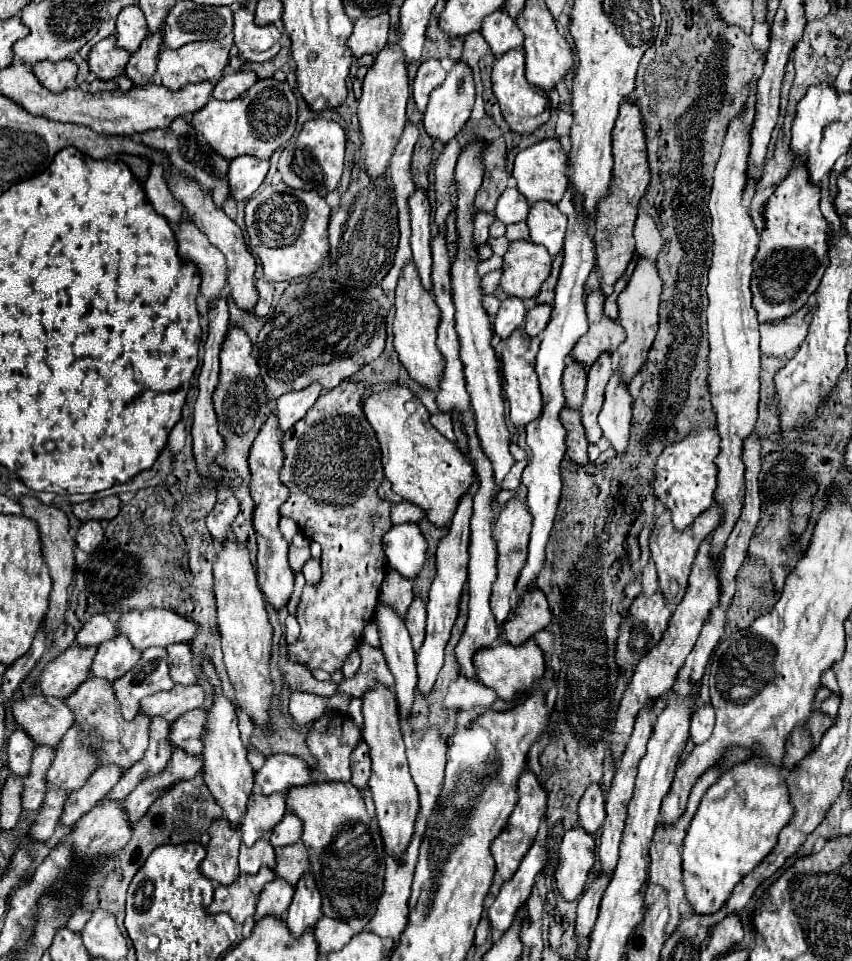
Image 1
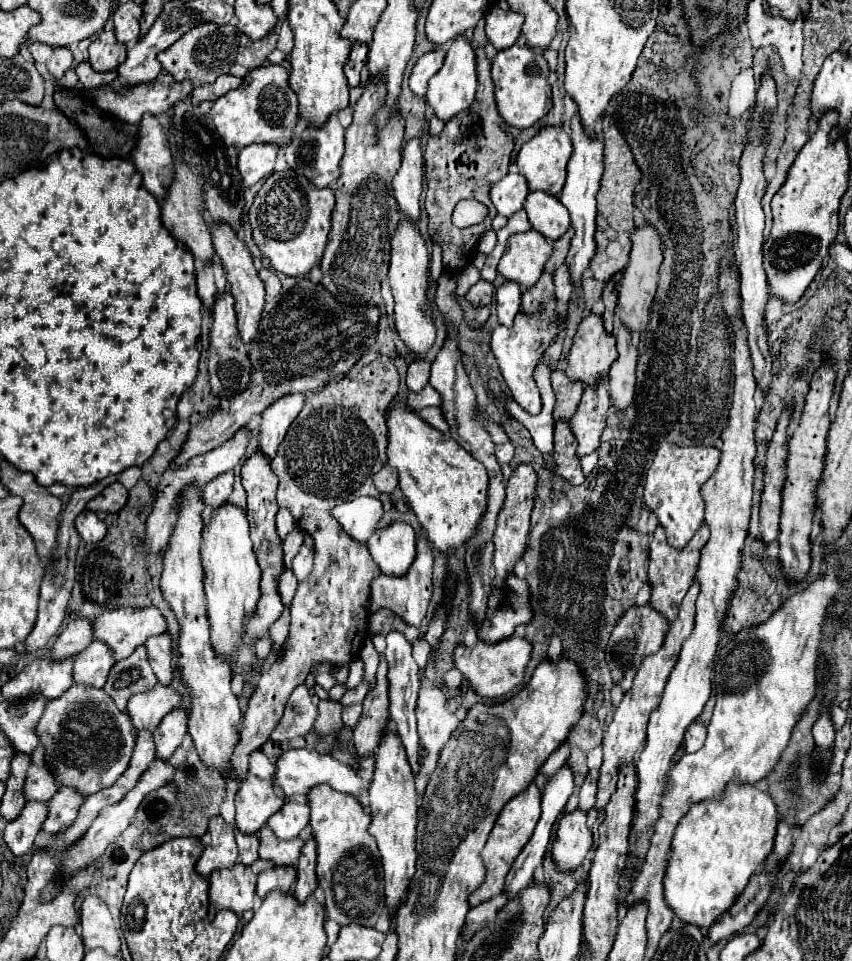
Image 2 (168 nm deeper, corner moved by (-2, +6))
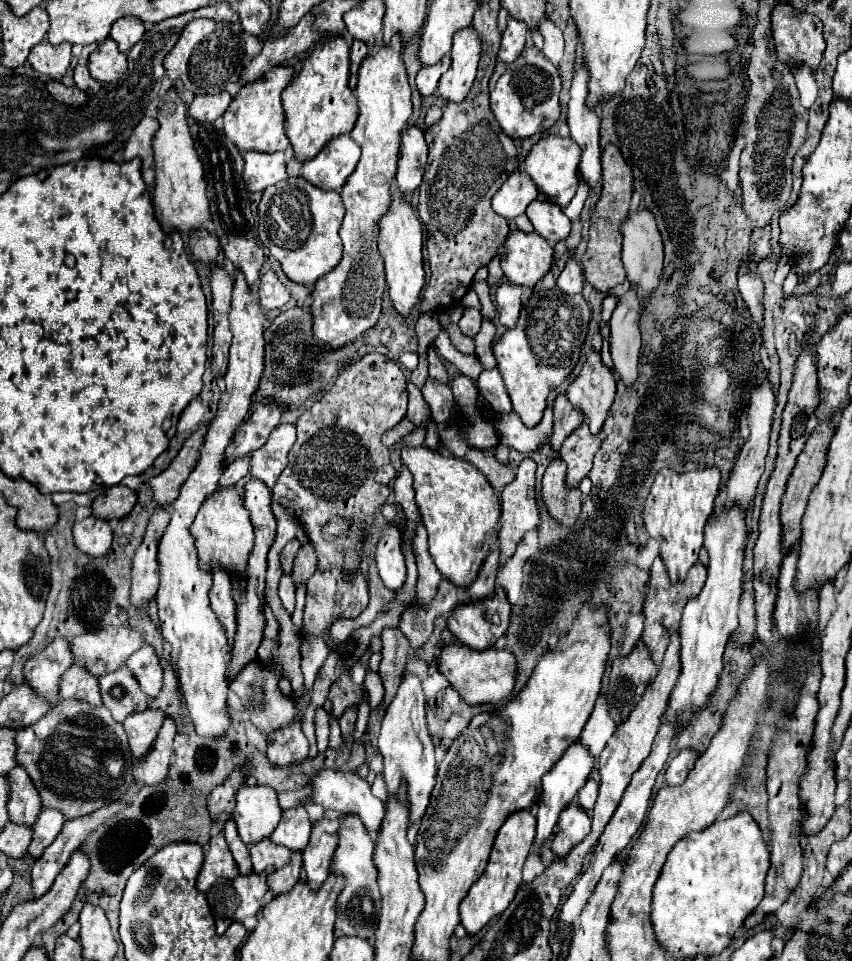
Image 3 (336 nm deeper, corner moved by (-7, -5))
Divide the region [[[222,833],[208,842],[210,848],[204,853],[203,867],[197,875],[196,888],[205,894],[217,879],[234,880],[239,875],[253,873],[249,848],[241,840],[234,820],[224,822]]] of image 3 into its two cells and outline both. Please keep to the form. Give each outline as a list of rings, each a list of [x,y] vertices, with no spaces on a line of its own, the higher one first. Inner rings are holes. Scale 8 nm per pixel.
[[[227,820],[224,822],[224,826],[225,828],[222,834],[225,835],[225,841],[227,842],[228,848],[230,848],[235,863],[237,863],[240,875],[249,876],[253,873],[253,864],[249,848],[243,840],[241,840],[234,820]]]
[[[222,833],[213,836],[208,842],[210,848],[204,853],[203,867],[197,875],[196,888],[205,894],[217,879],[234,880],[240,875],[230,848]]]

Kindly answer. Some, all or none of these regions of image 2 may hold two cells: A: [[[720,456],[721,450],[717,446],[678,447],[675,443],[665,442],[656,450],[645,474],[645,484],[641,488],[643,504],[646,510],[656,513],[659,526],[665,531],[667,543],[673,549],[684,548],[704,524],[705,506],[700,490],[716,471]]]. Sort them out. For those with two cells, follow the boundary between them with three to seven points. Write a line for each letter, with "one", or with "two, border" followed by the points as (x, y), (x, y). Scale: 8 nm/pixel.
A: one

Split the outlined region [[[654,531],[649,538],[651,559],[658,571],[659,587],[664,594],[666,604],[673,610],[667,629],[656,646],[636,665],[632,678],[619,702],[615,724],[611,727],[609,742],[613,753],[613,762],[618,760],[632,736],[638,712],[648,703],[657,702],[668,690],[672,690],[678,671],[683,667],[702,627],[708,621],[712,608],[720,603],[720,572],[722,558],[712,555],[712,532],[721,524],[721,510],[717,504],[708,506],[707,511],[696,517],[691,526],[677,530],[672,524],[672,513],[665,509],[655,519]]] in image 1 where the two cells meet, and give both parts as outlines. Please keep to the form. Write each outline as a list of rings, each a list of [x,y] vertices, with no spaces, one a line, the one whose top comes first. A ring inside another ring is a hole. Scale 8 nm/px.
[[[716,503],[708,506],[707,511],[698,515],[691,526],[684,530],[677,530],[673,526],[672,513],[668,508],[655,520],[654,531],[649,538],[651,559],[658,571],[659,587],[666,599],[665,602],[671,610],[675,610],[687,589],[688,578],[701,542],[707,538],[707,535],[715,531],[717,524],[721,524],[721,510]]]
[[[712,533],[707,535],[707,538],[701,542],[688,578],[687,589],[680,603],[673,610],[667,629],[662,634],[659,643],[656,643],[656,646],[652,647],[636,665],[634,674],[629,679],[622,700],[619,702],[620,707],[616,712],[615,724],[611,727],[609,737],[614,764],[617,764],[620,756],[624,753],[630,736],[632,736],[638,712],[643,707],[647,707],[648,703],[657,702],[668,690],[672,690],[677,673],[694,648],[712,608],[716,608],[717,604],[720,603],[721,584],[719,578],[723,560],[712,555],[712,536]]]

